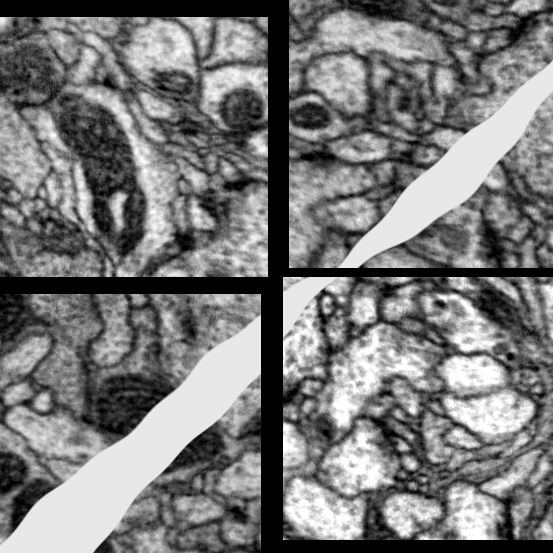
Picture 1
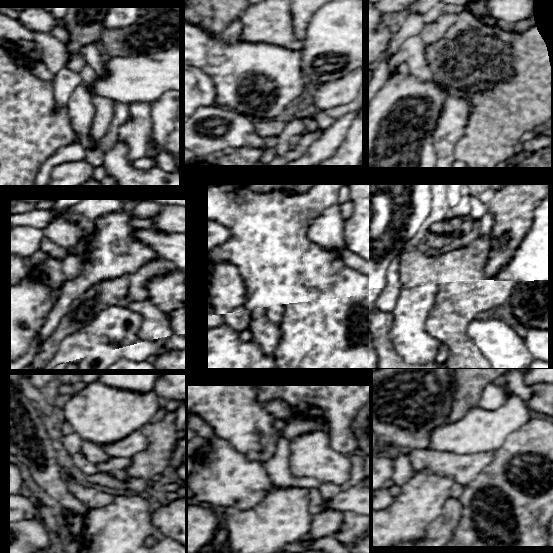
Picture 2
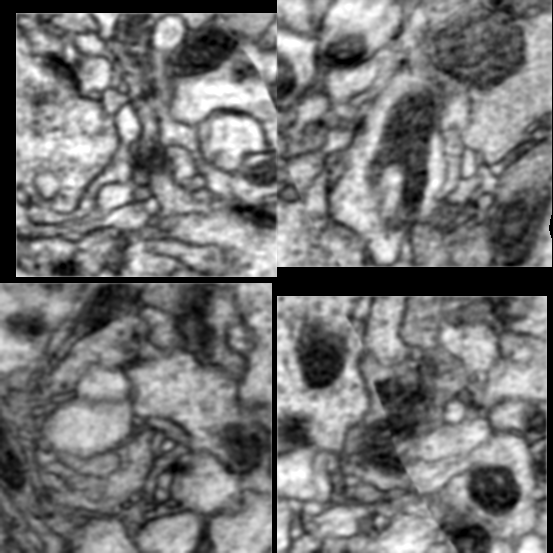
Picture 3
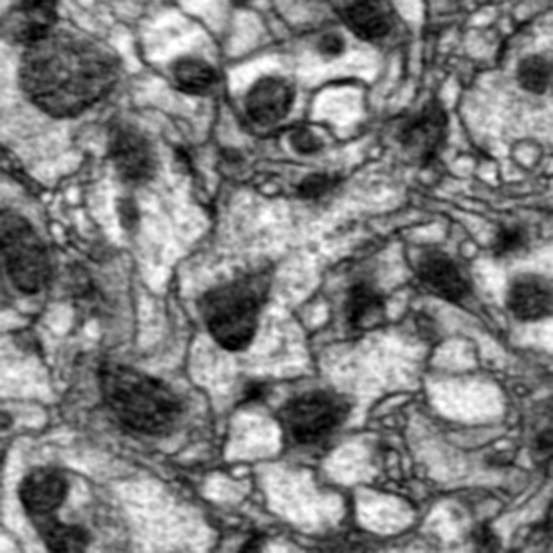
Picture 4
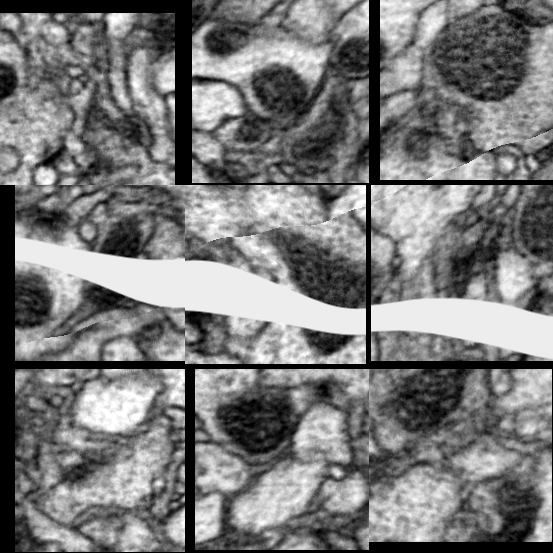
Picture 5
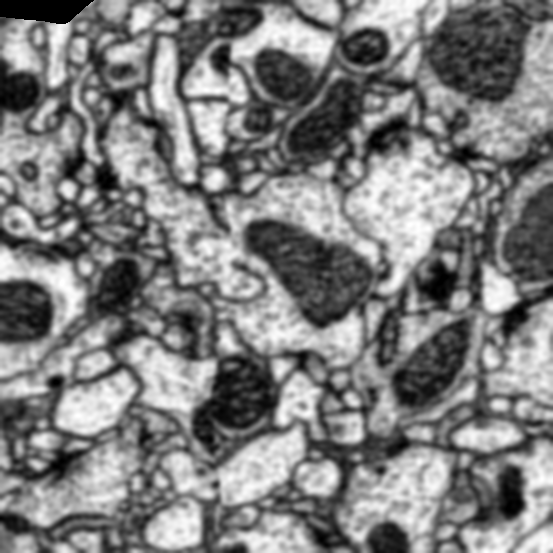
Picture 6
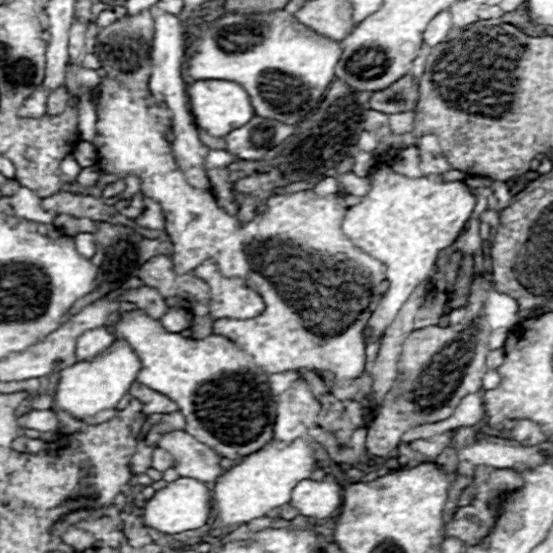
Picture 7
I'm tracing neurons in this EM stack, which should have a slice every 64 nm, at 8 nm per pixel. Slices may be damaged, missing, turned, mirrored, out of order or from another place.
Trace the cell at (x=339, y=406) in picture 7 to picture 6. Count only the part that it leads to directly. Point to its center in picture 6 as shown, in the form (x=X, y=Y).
(x=333, y=403)

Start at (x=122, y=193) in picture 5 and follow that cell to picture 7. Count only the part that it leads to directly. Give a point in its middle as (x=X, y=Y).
(x=78, y=206)

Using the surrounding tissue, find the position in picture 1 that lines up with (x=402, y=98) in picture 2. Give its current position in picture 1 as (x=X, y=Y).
(x=101, y=111)

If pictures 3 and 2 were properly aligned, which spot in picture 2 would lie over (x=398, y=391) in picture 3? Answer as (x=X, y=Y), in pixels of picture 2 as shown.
(x=434, y=378)

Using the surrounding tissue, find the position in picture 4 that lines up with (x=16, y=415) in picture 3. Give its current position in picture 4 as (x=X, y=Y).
(x=539, y=392)

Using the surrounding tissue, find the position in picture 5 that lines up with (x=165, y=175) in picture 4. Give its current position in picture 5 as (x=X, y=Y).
(x=387, y=162)

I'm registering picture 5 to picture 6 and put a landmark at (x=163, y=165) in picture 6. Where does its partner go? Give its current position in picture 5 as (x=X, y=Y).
(x=142, y=150)

